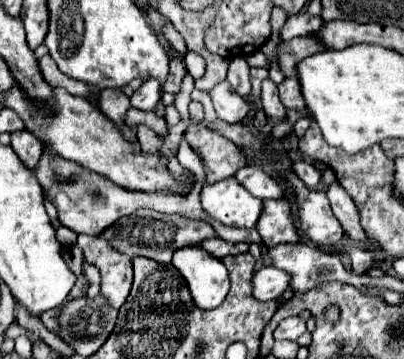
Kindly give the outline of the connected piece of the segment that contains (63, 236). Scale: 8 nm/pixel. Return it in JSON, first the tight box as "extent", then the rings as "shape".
{"extent":[56,227,76,247],"shape":[[[58,227],[58,229],[56,229],[56,237],[58,237],[58,241],[60,241],[64,247],[76,243],[76,233],[74,233],[72,229],[68,229],[68,227]]]}

